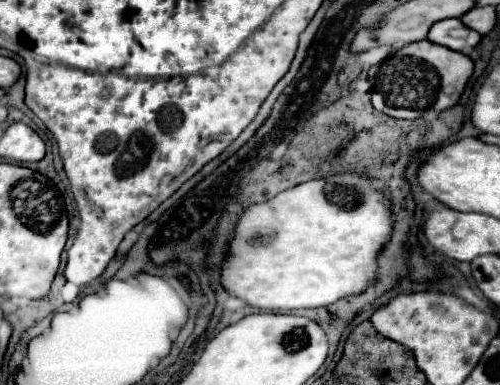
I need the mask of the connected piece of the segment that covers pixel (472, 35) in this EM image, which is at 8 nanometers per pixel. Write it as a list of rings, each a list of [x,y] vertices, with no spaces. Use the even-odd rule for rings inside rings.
[[[446,18],[438,24],[434,24],[426,38],[434,44],[446,46],[456,52],[470,52],[480,42],[482,36],[478,32],[466,28],[458,18]]]

